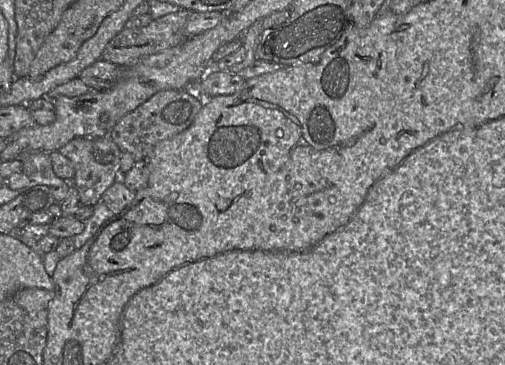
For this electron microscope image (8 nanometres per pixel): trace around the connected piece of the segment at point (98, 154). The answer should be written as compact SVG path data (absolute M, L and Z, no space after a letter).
M110 136L101 138L74 138L59 149L68 158L75 170L73 186L78 191L80 204L94 206L102 200L103 194L117 180L120 180L121 150Z

